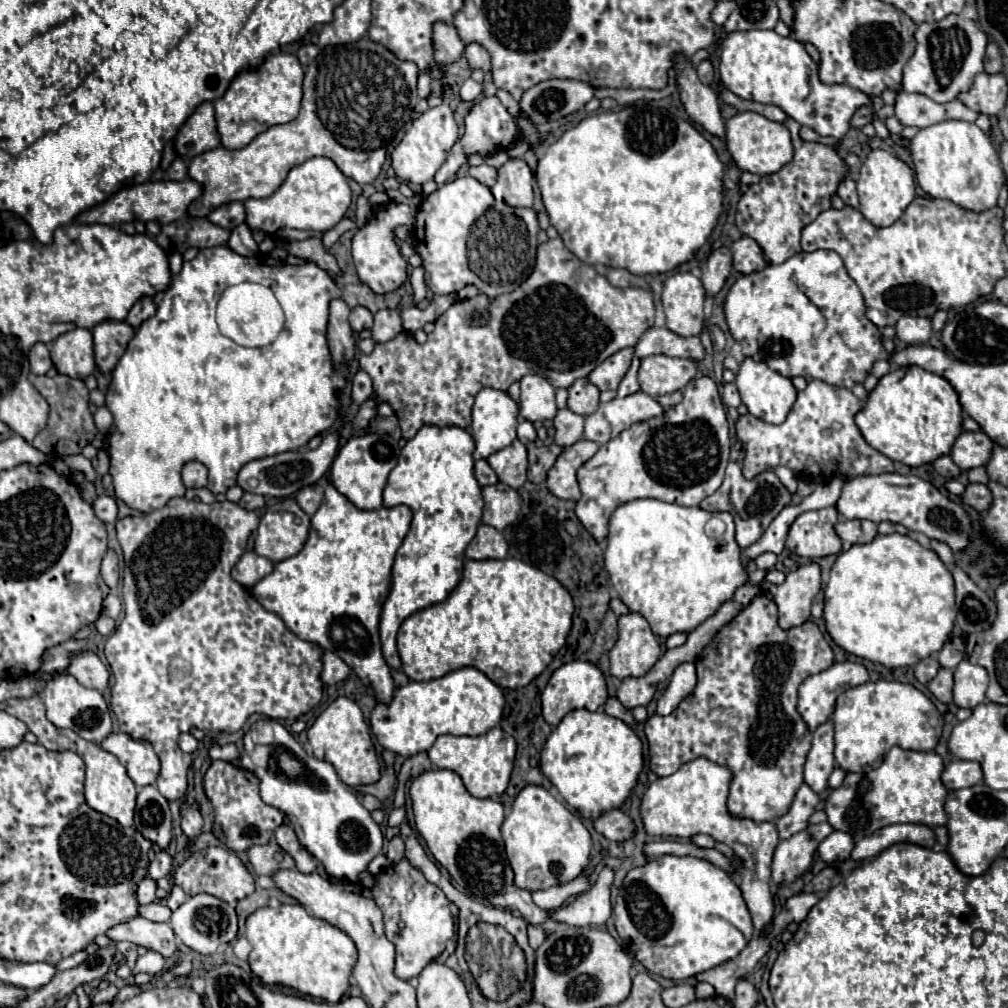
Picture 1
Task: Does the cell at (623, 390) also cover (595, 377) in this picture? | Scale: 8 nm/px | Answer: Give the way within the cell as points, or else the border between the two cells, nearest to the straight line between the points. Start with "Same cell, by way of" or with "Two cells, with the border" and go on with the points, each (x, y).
Two cells, with the border (617, 390), (618, 386), (620, 385), (620, 382), (622, 381), (622, 378), (626, 375), (626, 372), (629, 370), (631, 361), (634, 358)

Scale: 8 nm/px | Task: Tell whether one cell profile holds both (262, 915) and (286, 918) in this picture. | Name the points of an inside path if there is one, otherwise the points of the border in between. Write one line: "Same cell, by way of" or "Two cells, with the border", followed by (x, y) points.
Same cell, by way of (269, 930)

